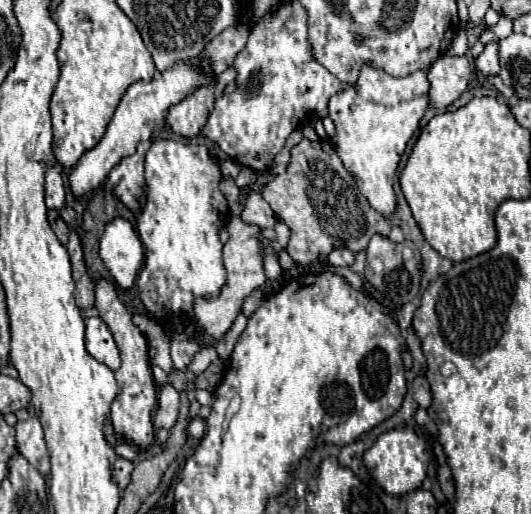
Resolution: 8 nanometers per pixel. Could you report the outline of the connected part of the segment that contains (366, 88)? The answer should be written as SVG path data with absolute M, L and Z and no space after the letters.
M365 64L357 84L337 92L337 96L329 100L329 116L337 128L331 142L337 148L343 166L355 178L359 192L379 214L387 218L397 206L393 178L407 142L419 128L419 120L429 106L427 92L427 72L413 72L405 78L393 78L387 72Z

